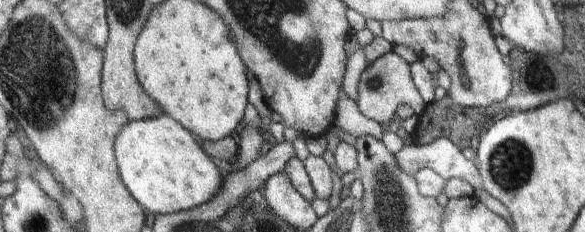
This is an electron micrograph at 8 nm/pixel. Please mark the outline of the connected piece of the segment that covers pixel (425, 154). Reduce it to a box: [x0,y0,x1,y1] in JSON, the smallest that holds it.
[396,137,482,191]

